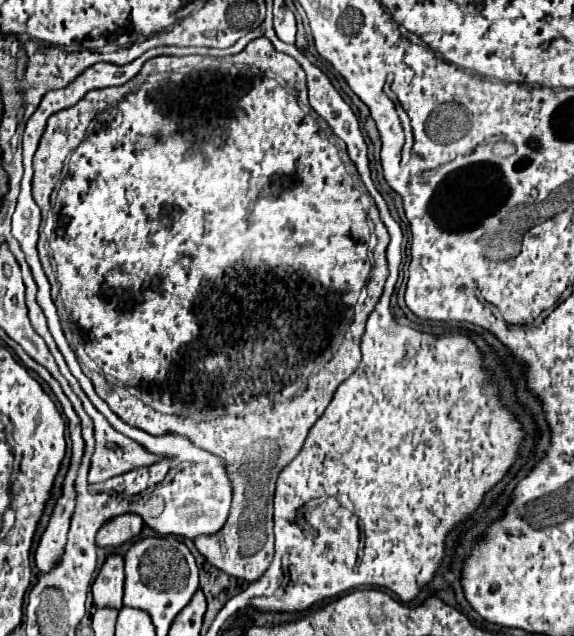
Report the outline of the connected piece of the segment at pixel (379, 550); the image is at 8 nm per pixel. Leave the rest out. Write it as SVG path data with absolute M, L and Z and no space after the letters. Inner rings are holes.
M269 16L257 30L239 38L229 48L159 46L147 50L143 56L125 66L99 62L89 66L89 70L79 74L79 78L65 88L49 90L41 104L53 104L55 114L75 106L89 90L129 82L135 74L139 74L147 58L161 54L182 58L224 57L239 54L257 36L267 36L275 50L293 56L305 70L309 104L321 118L327 120L333 134L347 144L349 158L355 162L363 184L375 200L381 220L389 230L391 242L387 246L389 278L385 282L381 300L367 320L367 330L361 340L361 364L357 372L337 388L325 414L309 430L299 458L283 468L277 478L273 572L283 574L283 582L273 582L273 592L261 594L263 600L259 600L259 596L253 598L253 608L265 612L299 612L309 608L313 602L351 590L357 586L357 582L359 586L369 584L389 588L403 602L409 602L445 562L446 542L451 533L470 521L483 500L483 494L511 468L525 432L515 422L513 414L501 408L495 384L489 384L489 398L483 394L485 378L481 370L481 354L467 332L456 330L445 336L433 336L429 332L393 322L389 300L399 274L403 232L371 180L367 142L349 104L333 88L331 80L293 44L285 44L277 38ZM341 501L351 501L353 508L343 508ZM301 510L305 510L307 522L313 526L315 534L309 534L299 526L297 516ZM360 525L364 526L367 538L361 558L358 558L357 551L357 562L361 562L357 564L355 556L351 554L351 562L347 562L351 564L351 574L323 572L323 566L319 564L323 564L329 554L321 556L323 552L319 552L319 548L323 548L323 542L319 534L323 534L323 538L335 538L335 542L359 542L363 537Z

